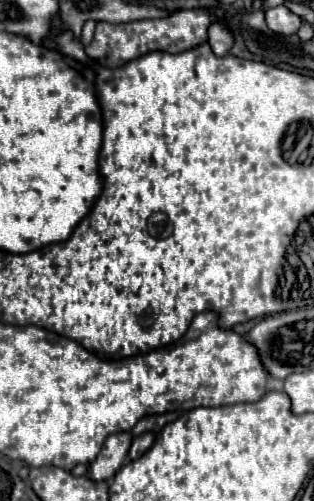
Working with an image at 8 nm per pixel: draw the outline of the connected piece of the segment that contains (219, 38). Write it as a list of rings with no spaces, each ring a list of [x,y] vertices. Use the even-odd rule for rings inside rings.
[[[212,23],[208,29],[208,43],[214,51],[214,55],[222,57],[228,55],[234,45],[234,35],[228,27],[222,27],[222,23]]]

